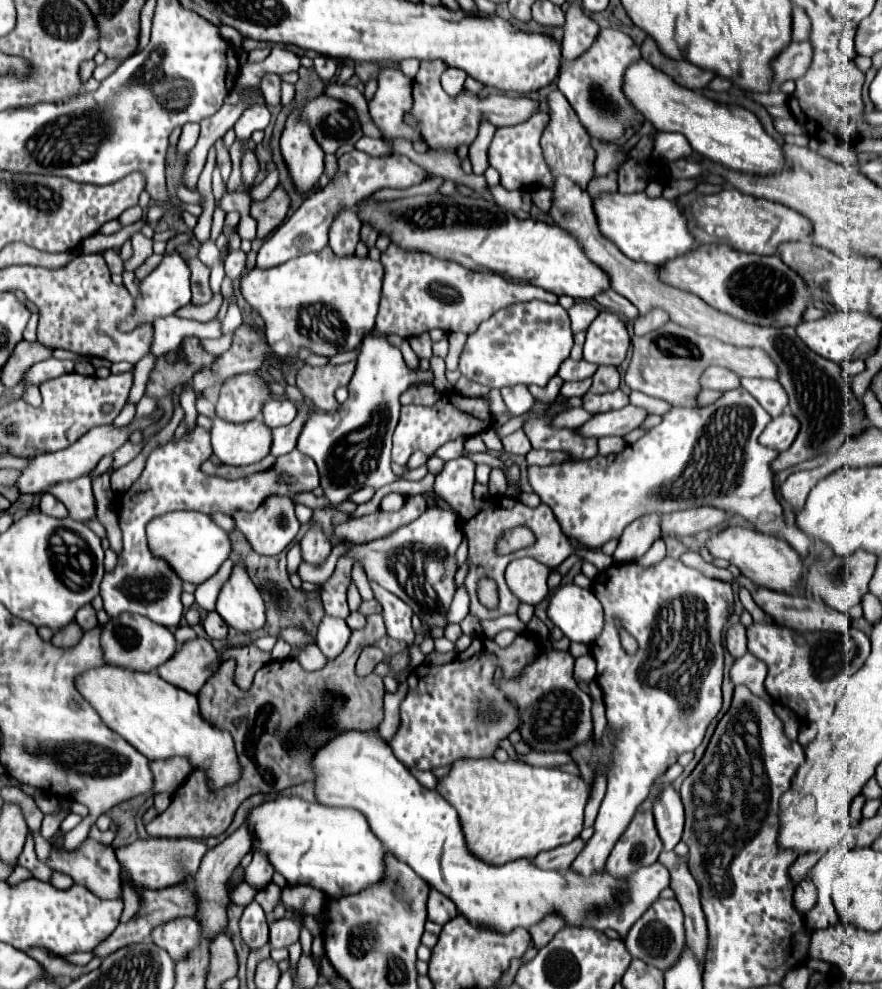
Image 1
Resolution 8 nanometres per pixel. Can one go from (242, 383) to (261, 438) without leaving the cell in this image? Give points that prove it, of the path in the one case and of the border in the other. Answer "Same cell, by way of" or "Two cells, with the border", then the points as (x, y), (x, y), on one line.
Two cells, with the border (213, 402), (213, 414), (216, 417), (219, 417), (221, 420), (232, 422), (233, 424), (242, 424), (245, 422), (250, 422), (251, 420), (261, 419)

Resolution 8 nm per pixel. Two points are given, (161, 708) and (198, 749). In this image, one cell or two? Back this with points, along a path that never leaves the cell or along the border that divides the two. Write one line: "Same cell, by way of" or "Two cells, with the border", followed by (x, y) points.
Same cell, by way of (183, 728)

